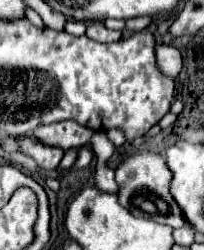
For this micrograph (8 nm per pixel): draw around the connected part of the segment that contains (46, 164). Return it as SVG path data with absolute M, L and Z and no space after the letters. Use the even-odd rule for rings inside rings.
M22 138L20 146L26 148L26 154L32 156L42 170L56 170L60 160L62 160L62 156L64 156L64 150L44 146L34 138Z

